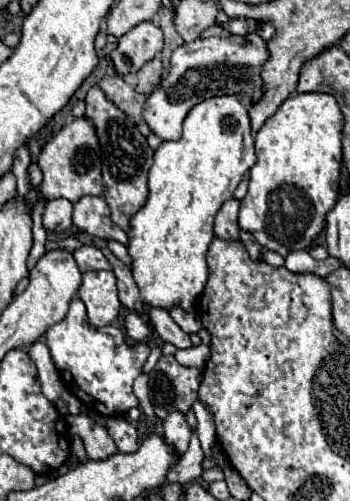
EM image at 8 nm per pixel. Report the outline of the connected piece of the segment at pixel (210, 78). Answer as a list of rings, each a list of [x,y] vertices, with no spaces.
[[[256,34],[228,36],[228,38],[204,38],[184,44],[172,52],[172,70],[160,82],[160,86],[148,96],[142,116],[150,130],[162,140],[178,140],[182,136],[182,122],[192,106],[198,102],[222,96],[242,94],[244,104],[252,104],[262,96],[260,70],[268,58],[266,42]]]

